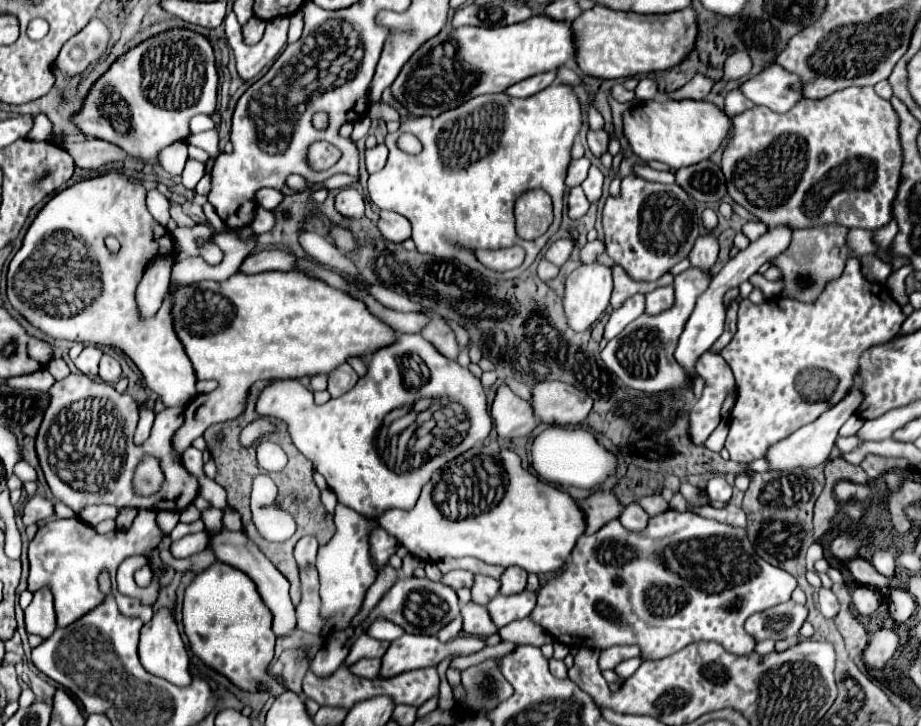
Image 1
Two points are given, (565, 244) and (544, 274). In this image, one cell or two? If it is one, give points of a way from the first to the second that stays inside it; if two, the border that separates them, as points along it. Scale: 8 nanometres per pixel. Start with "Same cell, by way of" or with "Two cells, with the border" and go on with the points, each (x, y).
Two cells, with the border (541, 256), (549, 260), (549, 262), (552, 262), (555, 266), (558, 266), (562, 269)

